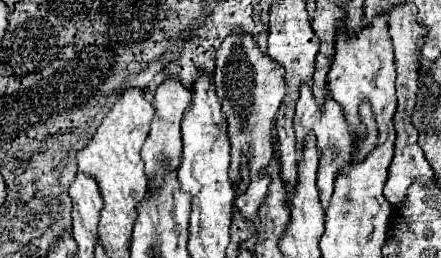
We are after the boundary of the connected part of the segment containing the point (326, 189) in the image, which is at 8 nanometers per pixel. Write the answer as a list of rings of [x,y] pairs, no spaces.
[[[304,84],[300,88],[300,94],[304,98],[298,100],[296,104],[296,118],[294,118],[294,130],[296,130],[296,152],[300,156],[302,148],[304,148],[304,140],[314,134],[316,136],[316,148],[320,150],[320,166],[318,166],[318,190],[320,190],[320,204],[322,208],[326,210],[328,204],[330,204],[330,196],[332,196],[332,190],[334,190],[334,176],[336,172],[348,162],[350,154],[352,154],[352,134],[350,134],[350,128],[344,120],[344,114],[342,114],[342,108],[340,104],[336,104],[332,100],[332,96],[328,94],[326,96],[326,102],[324,106],[318,106],[314,100],[312,100],[312,90],[308,84]]]

